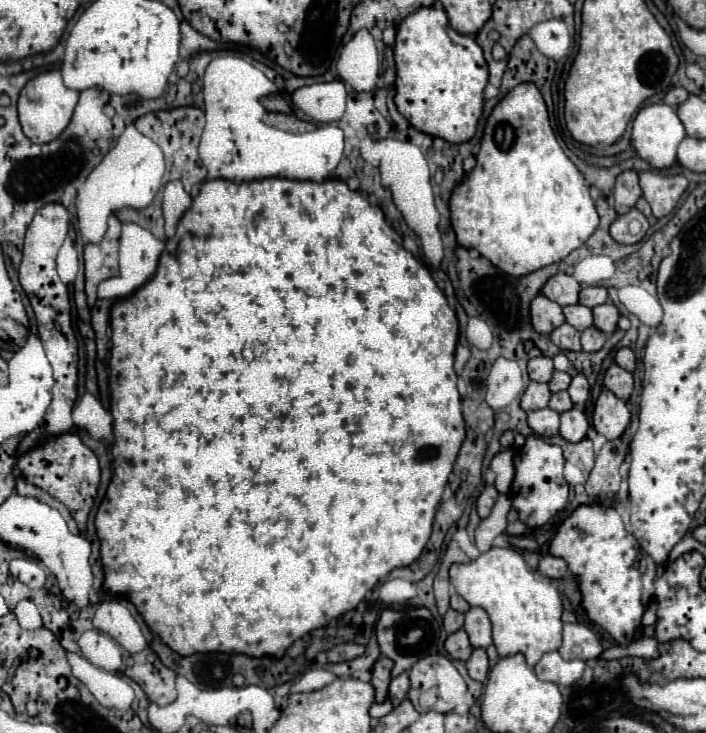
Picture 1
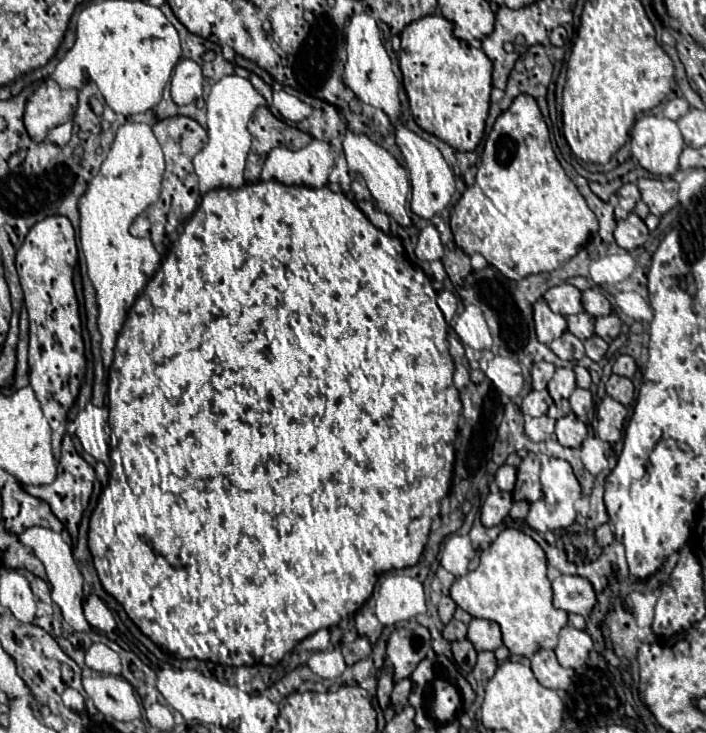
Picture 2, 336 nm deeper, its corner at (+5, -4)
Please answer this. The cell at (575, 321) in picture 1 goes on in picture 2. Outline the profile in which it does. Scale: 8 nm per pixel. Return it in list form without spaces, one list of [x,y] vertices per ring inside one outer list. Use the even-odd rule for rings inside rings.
[[[587,311],[579,313],[579,315],[569,315],[567,317],[567,323],[569,323],[569,331],[579,337],[581,341],[589,339],[593,335],[593,325],[595,325],[595,317]]]

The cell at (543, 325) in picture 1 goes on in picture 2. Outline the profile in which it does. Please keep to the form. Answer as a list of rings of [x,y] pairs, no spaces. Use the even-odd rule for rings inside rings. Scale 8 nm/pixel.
[[[539,299],[533,305],[533,313],[535,313],[535,331],[536,336],[541,343],[549,345],[553,339],[557,339],[559,335],[565,333],[567,329],[567,321],[563,315],[555,315],[547,303],[543,299]]]

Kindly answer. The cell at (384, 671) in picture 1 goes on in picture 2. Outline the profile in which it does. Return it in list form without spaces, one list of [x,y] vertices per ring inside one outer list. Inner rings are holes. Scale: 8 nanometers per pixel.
[[[381,673],[379,675],[379,685],[377,685],[377,701],[379,701],[381,709],[387,709],[391,689],[393,689],[393,677],[389,673]]]

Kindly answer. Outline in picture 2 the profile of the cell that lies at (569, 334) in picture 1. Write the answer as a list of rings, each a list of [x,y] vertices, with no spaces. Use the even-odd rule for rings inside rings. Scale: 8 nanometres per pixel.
[[[565,331],[559,339],[555,339],[551,345],[551,351],[559,357],[559,359],[565,359],[565,361],[579,361],[583,355],[585,355],[585,349],[583,349],[583,343],[569,331]]]

